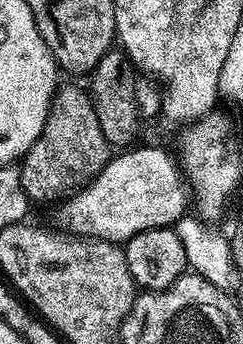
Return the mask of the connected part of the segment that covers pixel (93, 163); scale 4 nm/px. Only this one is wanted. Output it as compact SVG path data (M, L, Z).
M60 86L37 141L21 160L23 191L32 204L62 204L96 179L111 158L113 147L101 131L90 94L84 88Z

